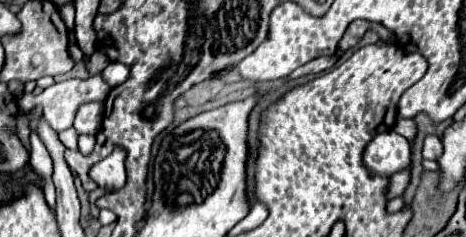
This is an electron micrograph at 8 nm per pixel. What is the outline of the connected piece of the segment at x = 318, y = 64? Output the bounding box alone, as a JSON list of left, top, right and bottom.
[288,57,336,81]

